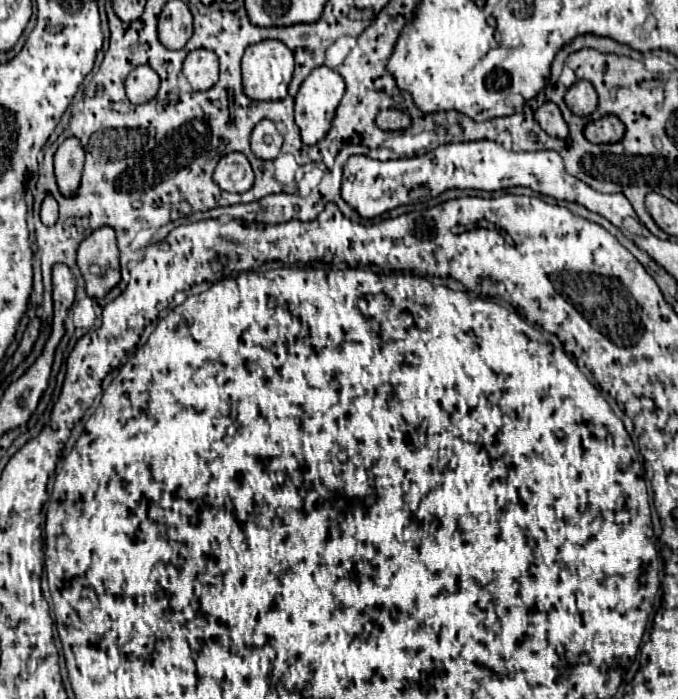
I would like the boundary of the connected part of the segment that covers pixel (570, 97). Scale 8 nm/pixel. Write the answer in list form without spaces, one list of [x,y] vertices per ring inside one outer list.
[[[578,80],[566,92],[566,106],[576,116],[590,116],[598,108],[598,94],[588,80]]]

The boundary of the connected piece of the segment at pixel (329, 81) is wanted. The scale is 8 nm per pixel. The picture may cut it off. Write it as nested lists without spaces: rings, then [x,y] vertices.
[[[320,66],[320,68],[314,68],[308,78],[302,82],[300,90],[298,90],[298,96],[296,96],[296,124],[302,132],[302,142],[312,146],[316,142],[320,142],[328,132],[330,132],[330,124],[332,124],[332,118],[334,118],[334,112],[344,96],[344,90],[346,90],[346,84],[344,84],[344,78],[328,68],[328,66]]]

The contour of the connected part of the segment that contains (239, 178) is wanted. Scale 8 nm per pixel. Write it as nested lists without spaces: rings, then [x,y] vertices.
[[[232,152],[220,158],[214,170],[214,182],[226,192],[246,192],[254,184],[254,172],[244,154]]]

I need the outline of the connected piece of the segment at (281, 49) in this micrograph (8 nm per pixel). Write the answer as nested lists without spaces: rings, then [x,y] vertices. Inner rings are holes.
[[[264,40],[246,48],[242,56],[242,86],[252,100],[282,100],[288,94],[288,84],[294,72],[294,56],[280,40]]]

